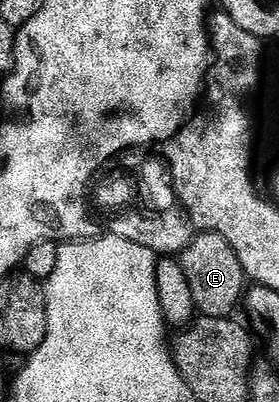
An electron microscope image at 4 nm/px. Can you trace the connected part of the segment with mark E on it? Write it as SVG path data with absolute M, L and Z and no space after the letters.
M211 231L196 234L195 238L184 251L181 252L181 262L185 269L185 277L189 277L189 287L193 289L195 305L200 316L208 319L226 319L234 316L235 310L240 310L245 299L245 276L241 269L241 261L237 261L237 253L225 237L215 235Z

